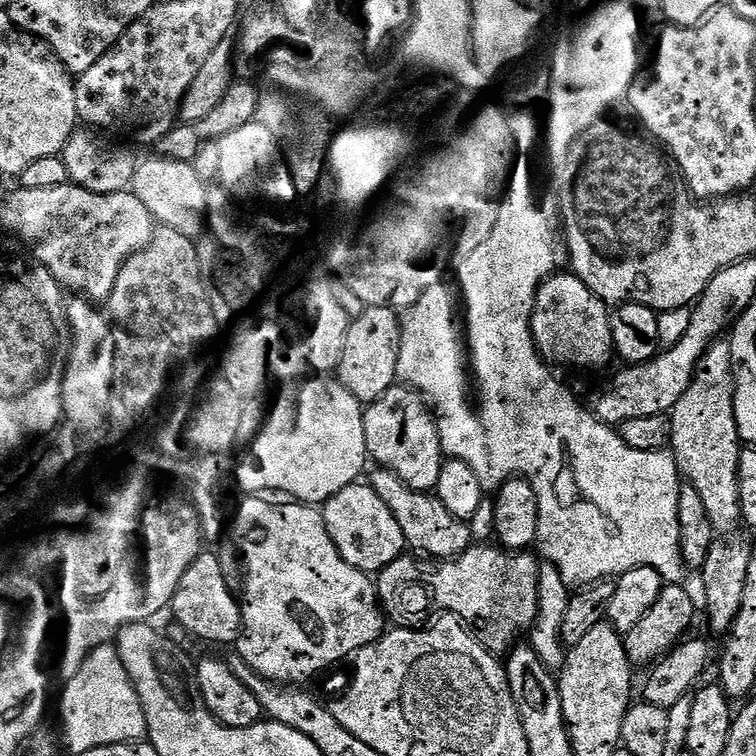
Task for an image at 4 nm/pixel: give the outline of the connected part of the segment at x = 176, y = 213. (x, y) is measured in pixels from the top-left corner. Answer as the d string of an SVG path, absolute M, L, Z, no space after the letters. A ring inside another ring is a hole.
M152 154L149 160L141 159L137 163L130 185L130 191L146 202L146 210L150 210L153 220L193 238L201 235L210 207L208 188L196 166L186 160Z

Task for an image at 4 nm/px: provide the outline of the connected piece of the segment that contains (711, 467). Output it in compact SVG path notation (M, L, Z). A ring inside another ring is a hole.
M720 342L708 349L686 394L670 413L670 451L681 477L698 492L717 537L732 538L742 528L740 518L740 454L742 441L734 414L736 383L732 373L732 345Z

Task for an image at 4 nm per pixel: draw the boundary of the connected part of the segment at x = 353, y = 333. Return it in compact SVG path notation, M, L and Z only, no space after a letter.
M365 307L364 313L349 323L346 354L342 356L342 362L338 369L338 379L342 386L346 386L346 390L350 390L350 394L354 394L354 398L360 400L361 405L367 406L376 400L381 400L397 383L401 333L401 317L391 308Z

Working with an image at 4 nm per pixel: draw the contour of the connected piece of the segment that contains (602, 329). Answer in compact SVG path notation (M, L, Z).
M556 274L543 285L532 313L532 337L540 357L560 368L592 372L614 360L612 317L609 305L599 300L575 274Z

